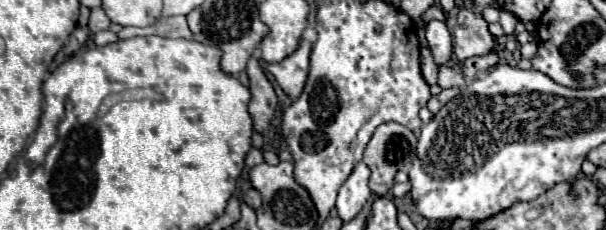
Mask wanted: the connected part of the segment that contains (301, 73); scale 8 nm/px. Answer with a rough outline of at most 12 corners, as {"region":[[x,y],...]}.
{"region":[[311,44],[267,68],[291,100],[303,92]]}

